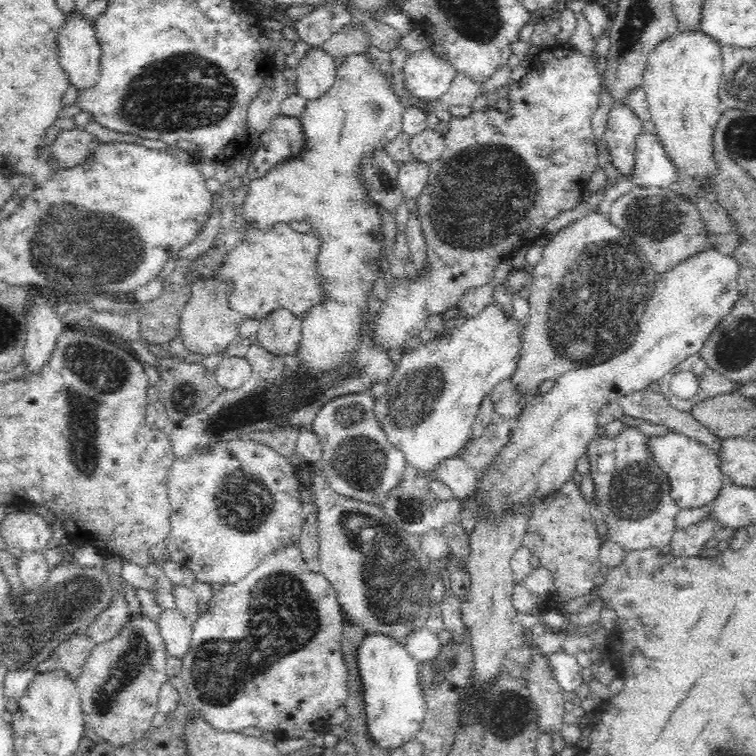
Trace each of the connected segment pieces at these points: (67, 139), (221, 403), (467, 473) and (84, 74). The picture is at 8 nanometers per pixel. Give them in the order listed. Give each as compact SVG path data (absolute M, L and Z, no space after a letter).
M64 131L58 135L56 144L50 150L55 152L62 166L69 168L92 160L92 156L96 154L96 150L100 150L100 146L104 146L104 142L87 131Z
M361 338L354 350L346 352L344 358L334 366L320 372L313 372L309 364L298 352L293 355L276 356L258 344L249 348L245 359L251 366L251 377L238 388L223 389L204 410L184 417L184 420L171 420L165 430L175 443L177 456L192 450L192 446L213 442L214 439L242 439L252 431L271 431L280 426L292 426L299 432L310 430L314 418L324 403L342 395L364 393L374 384L386 384L395 374L398 360L387 349L378 347L374 341Z
M456 455L441 461L436 468L436 478L449 486L456 498L464 498L472 494L478 475L463 458Z
M81 16L65 21L59 34L59 63L78 94L99 84L102 49L93 23Z

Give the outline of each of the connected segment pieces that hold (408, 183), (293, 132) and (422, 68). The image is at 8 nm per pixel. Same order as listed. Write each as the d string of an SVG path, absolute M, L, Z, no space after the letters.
M412 158L400 163L398 185L402 189L403 195L409 200L416 200L417 196L428 185L430 174L429 163L418 158Z
M280 115L260 135L252 160L248 162L245 180L262 179L275 166L303 156L310 146L306 126L302 119L292 115Z
M432 49L408 55L402 66L406 92L423 100L440 102L457 73L442 53Z

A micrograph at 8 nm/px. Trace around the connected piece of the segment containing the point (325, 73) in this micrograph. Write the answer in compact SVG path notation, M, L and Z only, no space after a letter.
M311 47L300 59L295 68L297 93L309 100L325 95L335 83L338 66L323 47Z

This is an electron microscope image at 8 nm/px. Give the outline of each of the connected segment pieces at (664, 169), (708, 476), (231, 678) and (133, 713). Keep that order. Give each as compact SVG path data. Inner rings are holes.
M643 129L636 138L636 178L633 185L637 187L671 188L677 178L672 163L662 146L657 134Z
M672 432L656 437L652 447L654 447L655 457L660 461L660 466L664 467L664 471L668 472L671 478L671 493L678 502L679 508L693 509L704 505L711 506L722 493L723 486L728 483L718 453L685 434Z
M297 544L276 550L268 555L240 582L231 585L223 585L221 591L215 593L209 602L208 610L202 614L200 620L194 625L192 646L189 654L183 660L182 673L188 686L191 704L195 707L198 717L202 718L213 729L220 733L247 733L254 728L265 732L277 734L282 739L304 738L306 731L315 721L329 719L336 708L345 706L350 697L350 683L348 683L348 667L344 660L343 646L341 645L345 631L345 620L337 599L336 591L330 581L320 572L308 570L307 563L301 555L301 549Z
M146 615L132 617L121 627L120 634L97 644L88 658L82 674L75 681L80 690L86 724L100 738L114 746L136 741L152 729L154 716L158 712L158 698L162 685L168 681L168 651L160 630L159 621L154 622Z

